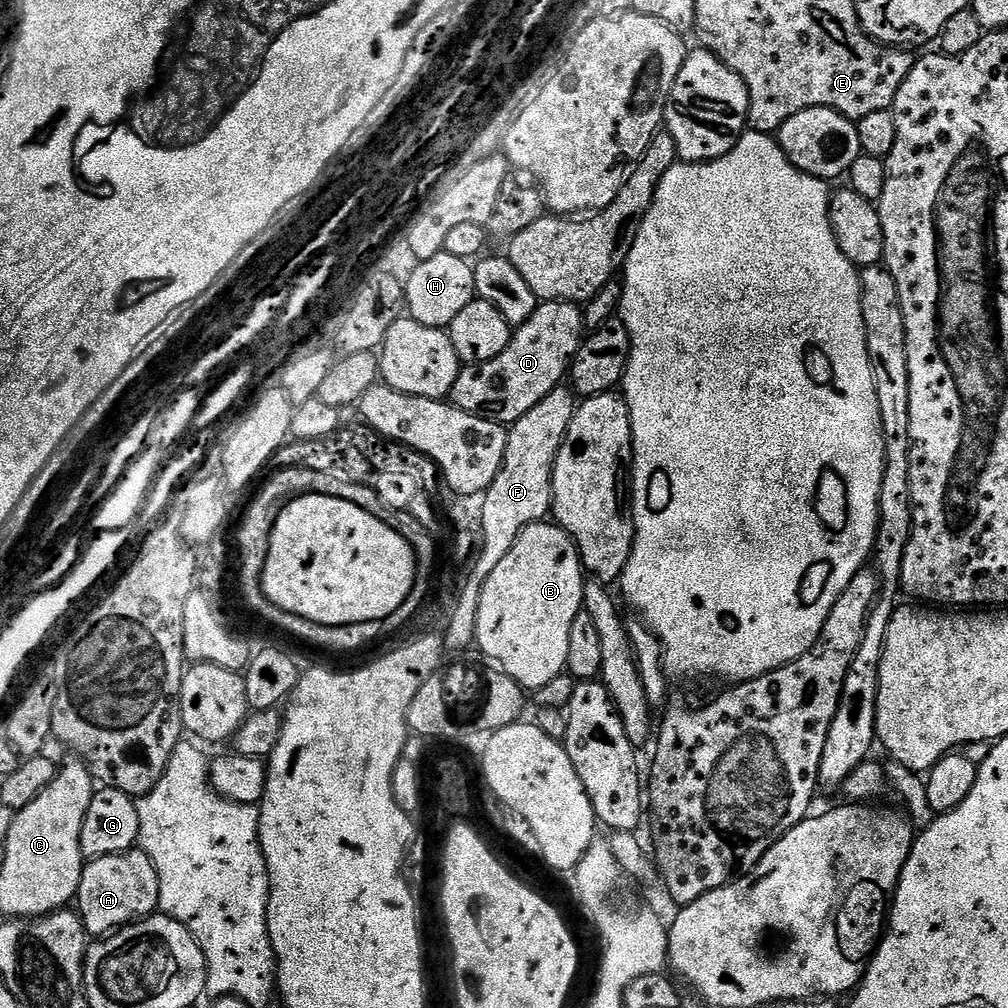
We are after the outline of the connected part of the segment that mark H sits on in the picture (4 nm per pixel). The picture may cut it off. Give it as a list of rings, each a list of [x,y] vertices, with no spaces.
[[[443,251],[434,254],[434,258],[419,261],[415,266],[417,268],[403,281],[407,315],[422,322],[422,326],[447,329],[449,324],[456,322],[458,313],[477,299],[473,265]]]

